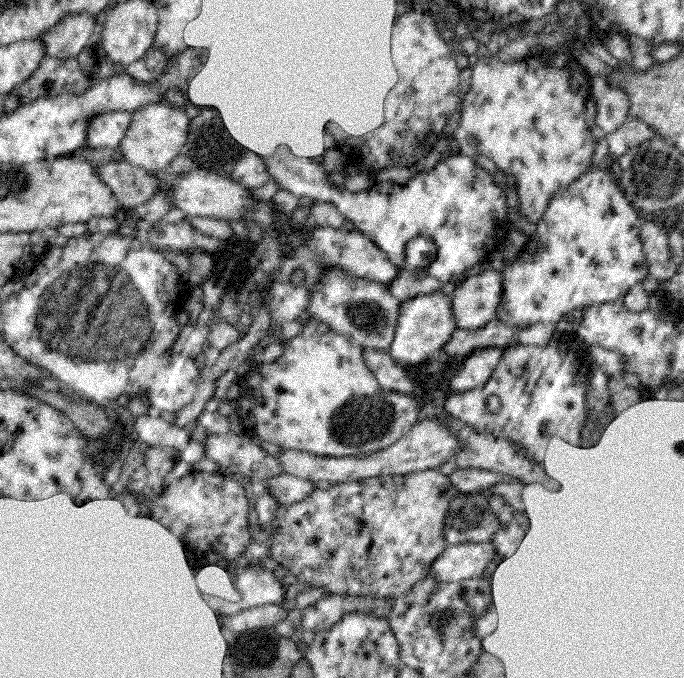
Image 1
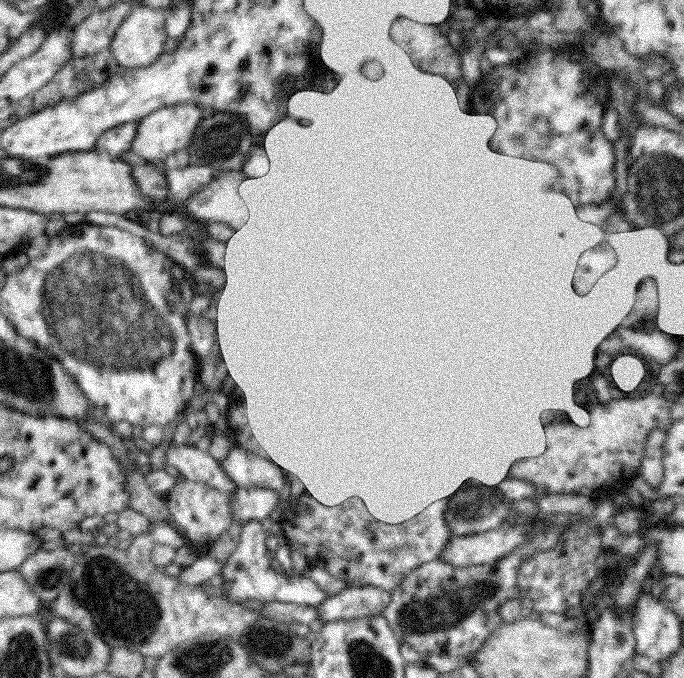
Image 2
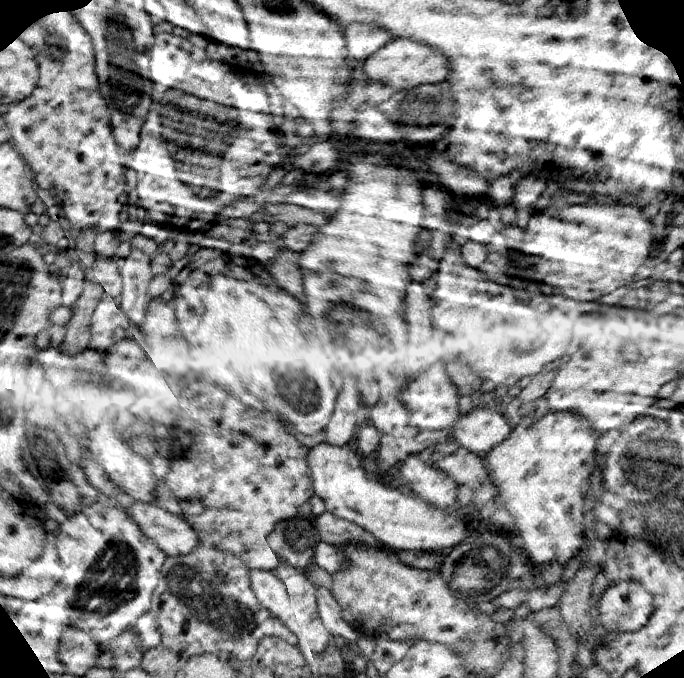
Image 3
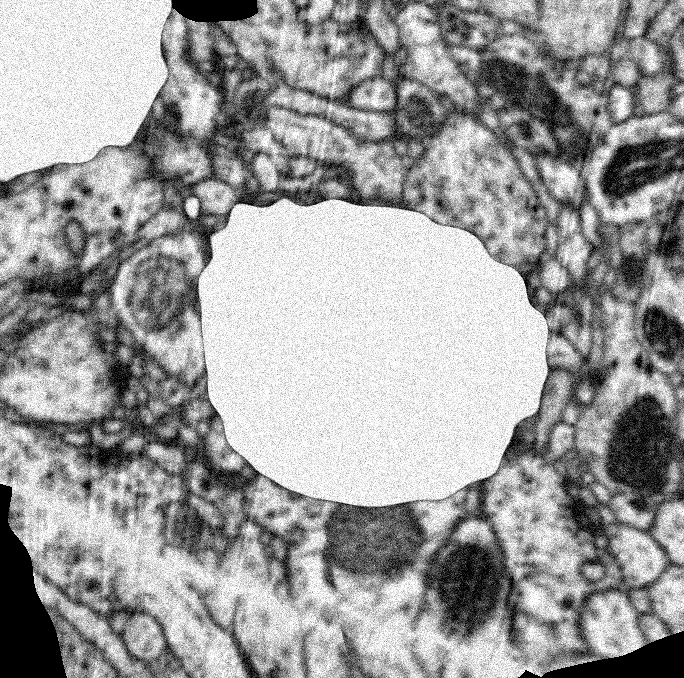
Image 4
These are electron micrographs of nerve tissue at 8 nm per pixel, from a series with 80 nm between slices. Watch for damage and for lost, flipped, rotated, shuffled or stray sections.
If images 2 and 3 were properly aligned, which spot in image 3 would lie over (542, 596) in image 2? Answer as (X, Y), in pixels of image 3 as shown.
(257, 666)

